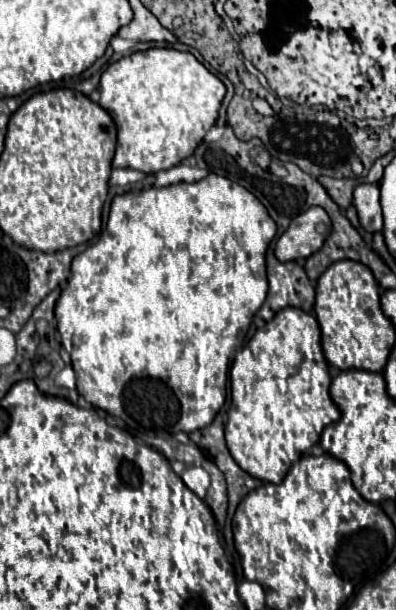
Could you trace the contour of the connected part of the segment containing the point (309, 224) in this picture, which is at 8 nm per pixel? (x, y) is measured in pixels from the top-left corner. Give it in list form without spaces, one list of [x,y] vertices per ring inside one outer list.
[[[314,206],[296,216],[286,232],[278,238],[274,254],[282,262],[308,258],[310,254],[318,252],[330,232],[330,218],[328,214]]]

